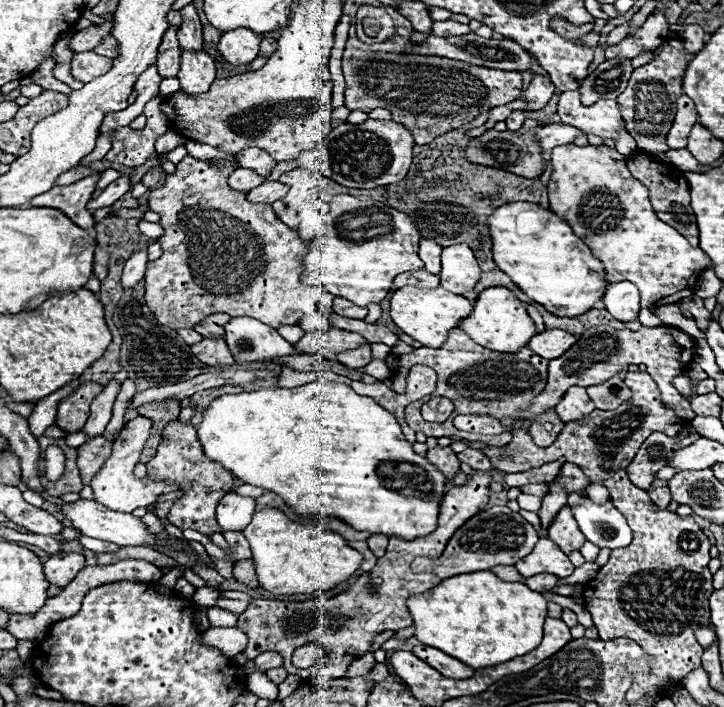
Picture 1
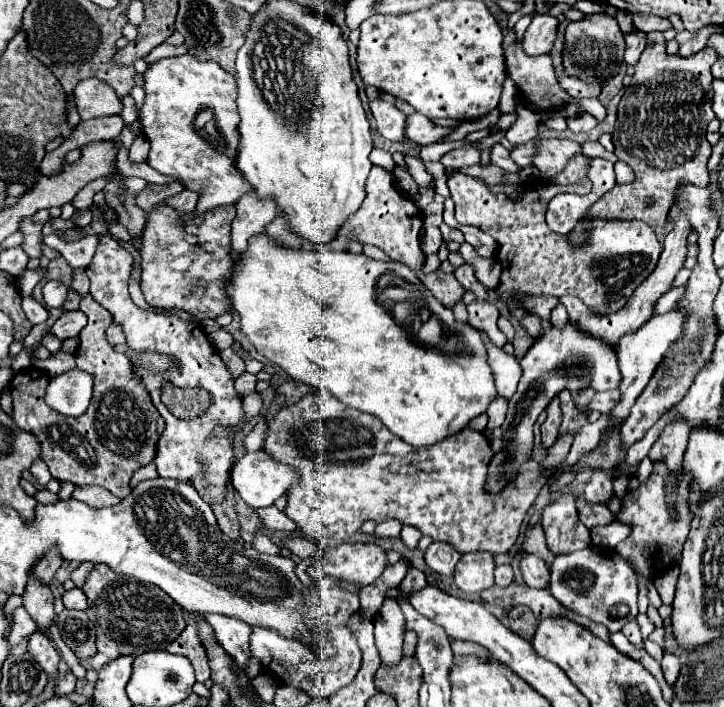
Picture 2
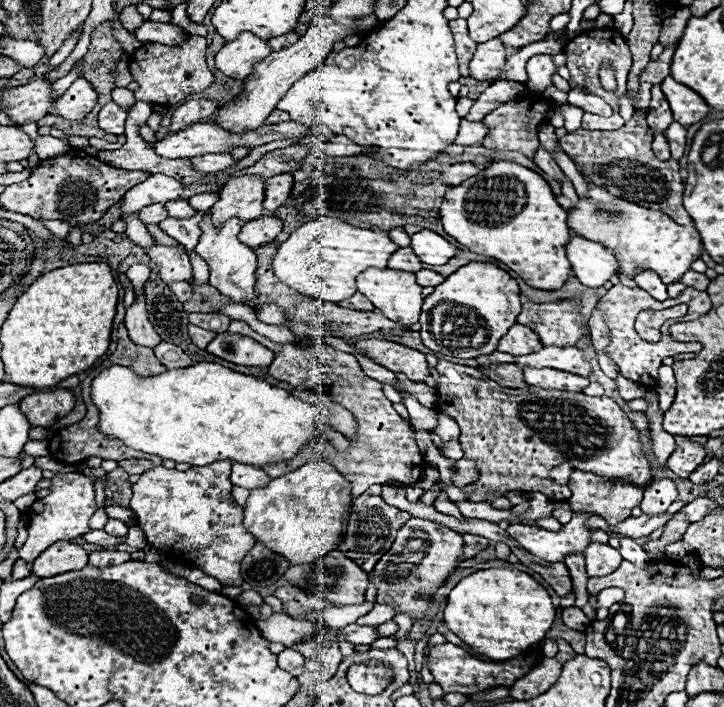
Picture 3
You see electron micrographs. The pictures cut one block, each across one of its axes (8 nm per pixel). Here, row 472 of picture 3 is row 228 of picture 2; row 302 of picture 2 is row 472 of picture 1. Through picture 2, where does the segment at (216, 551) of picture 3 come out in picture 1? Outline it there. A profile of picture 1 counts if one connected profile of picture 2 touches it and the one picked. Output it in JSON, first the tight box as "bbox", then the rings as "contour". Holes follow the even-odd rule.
{"bbox":[146,420,232,536],"contour":[[[180,420],[168,422],[162,432],[162,440],[158,444],[158,454],[146,466],[148,466],[148,476],[152,480],[178,482],[180,490],[184,492],[184,496],[174,504],[174,508],[168,514],[168,520],[174,526],[182,530],[192,528],[204,532],[206,536],[214,532],[222,532],[222,528],[216,524],[216,504],[220,496],[230,492],[232,474],[222,464],[216,464],[208,460],[208,456],[204,456],[202,444],[196,440],[196,426],[192,422],[180,422]]]}

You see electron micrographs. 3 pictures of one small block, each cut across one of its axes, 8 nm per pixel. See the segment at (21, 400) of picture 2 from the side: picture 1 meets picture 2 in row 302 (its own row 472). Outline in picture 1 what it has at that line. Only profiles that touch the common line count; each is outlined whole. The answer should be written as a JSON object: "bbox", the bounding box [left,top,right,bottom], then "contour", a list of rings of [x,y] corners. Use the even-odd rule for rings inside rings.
{"bbox":[78,436,112,484],"contour":[[[104,436],[92,438],[90,442],[78,448],[78,468],[84,484],[90,484],[92,476],[100,472],[110,454],[112,454],[112,442],[106,440]]]}

